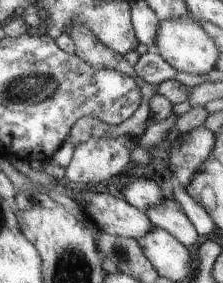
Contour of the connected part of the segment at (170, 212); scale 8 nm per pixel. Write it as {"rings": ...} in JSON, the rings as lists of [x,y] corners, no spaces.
{"rings":[[[161,202],[145,210],[146,216],[154,227],[173,234],[185,247],[201,241],[196,227],[182,210],[170,206],[170,202]]]}

